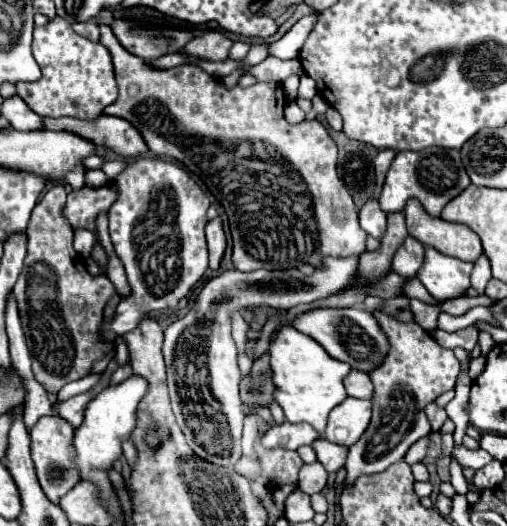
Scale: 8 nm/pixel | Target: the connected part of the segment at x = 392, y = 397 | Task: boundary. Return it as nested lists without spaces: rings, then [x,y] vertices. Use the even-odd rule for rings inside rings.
[[[374,312],[374,318],[386,334],[390,350],[382,364],[368,374],[374,384],[372,420],[358,444],[348,448],[346,484],[352,484],[362,474],[384,472],[390,464],[402,460],[416,440],[428,436],[432,428],[424,414],[424,406],[452,390],[458,378],[458,358],[452,350],[442,348],[430,332],[422,330],[416,322],[400,322],[384,312]]]

